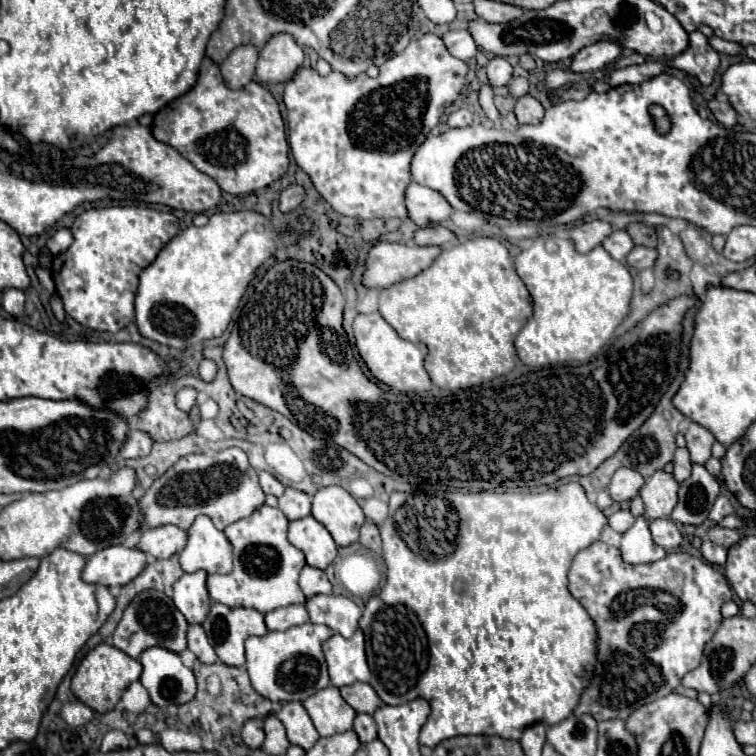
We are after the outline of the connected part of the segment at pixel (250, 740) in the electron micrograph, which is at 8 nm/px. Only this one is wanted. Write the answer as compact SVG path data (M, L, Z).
M260 718L248 720L244 724L242 741L248 748L260 748L264 744L264 730L262 730L262 720Z

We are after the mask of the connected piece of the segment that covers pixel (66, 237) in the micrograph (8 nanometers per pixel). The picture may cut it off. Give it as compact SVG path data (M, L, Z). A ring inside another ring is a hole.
M62 228L62 230L56 230L54 236L46 242L46 248L50 250L50 254L56 256L56 254L64 252L70 244L72 244L72 234L68 228Z

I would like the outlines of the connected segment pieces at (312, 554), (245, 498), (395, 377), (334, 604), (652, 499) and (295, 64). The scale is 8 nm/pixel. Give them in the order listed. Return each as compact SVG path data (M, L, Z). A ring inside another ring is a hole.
M312 516L290 522L288 540L306 556L306 564L318 570L326 570L326 566L336 558L336 542L330 532Z
M226 448L216 454L188 454L162 474L140 498L148 528L176 524L182 530L188 530L200 514L206 514L218 530L224 530L250 516L262 504L264 492L258 484L258 472L248 464L248 456L240 448Z
M380 312L358 314L354 320L354 336L360 356L366 366L380 382L388 384L400 392L426 392L432 390L432 380L424 368L424 358L428 356L428 348L422 342L408 342L396 334L396 330L380 316Z
M334 594L314 596L306 602L306 608L310 614L310 622L324 624L344 638L350 638L356 632L358 620L362 616L362 608L354 600Z
M658 470L652 474L646 484L640 490L640 496L646 506L646 518L668 518L678 502L678 482L672 474L666 474L664 470Z
M276 34L260 50L256 78L260 84L288 82L302 66L304 52L290 34Z

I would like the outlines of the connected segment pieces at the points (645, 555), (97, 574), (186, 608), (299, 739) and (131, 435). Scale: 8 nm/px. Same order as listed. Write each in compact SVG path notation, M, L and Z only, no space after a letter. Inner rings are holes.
M644 516L636 518L632 528L628 528L622 534L620 552L622 552L622 560L628 564L658 562L666 556L666 550L652 542L652 536L648 530L648 520Z
M108 546L88 558L82 578L92 584L124 586L146 568L146 554L138 548Z
M204 570L184 574L174 584L174 604L186 616L188 624L202 624L212 606L212 598L206 588L208 574Z
M300 702L284 704L276 716L284 724L290 744L296 744L296 746L310 750L318 742L320 734L316 734L316 728L314 728L308 712L304 710L304 706Z
M132 430L126 434L126 440L120 448L120 456L122 458L140 458L140 456L148 454L150 448L152 448L152 438L146 432Z

